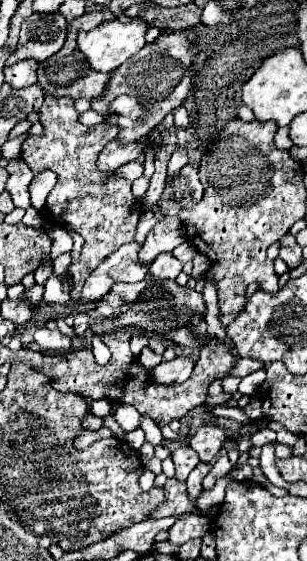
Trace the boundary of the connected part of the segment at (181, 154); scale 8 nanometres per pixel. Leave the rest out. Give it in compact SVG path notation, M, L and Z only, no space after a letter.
M179 149L171 155L169 159L169 175L175 175L181 167L185 167L189 161L187 161L187 151L185 149Z

